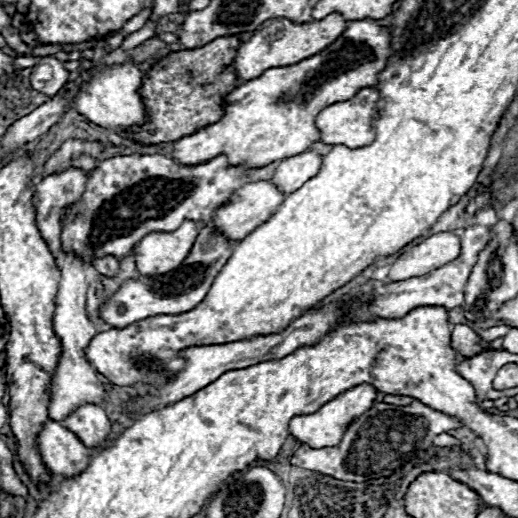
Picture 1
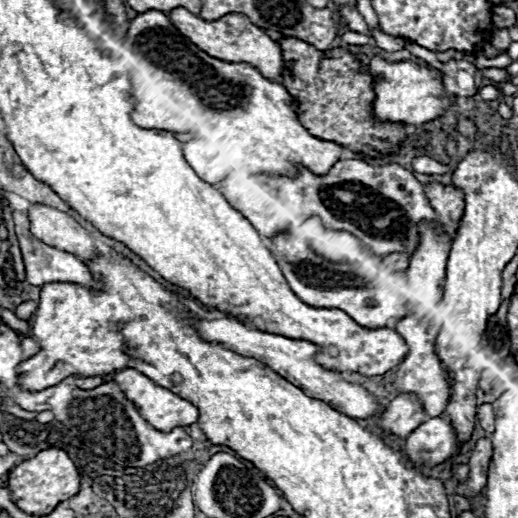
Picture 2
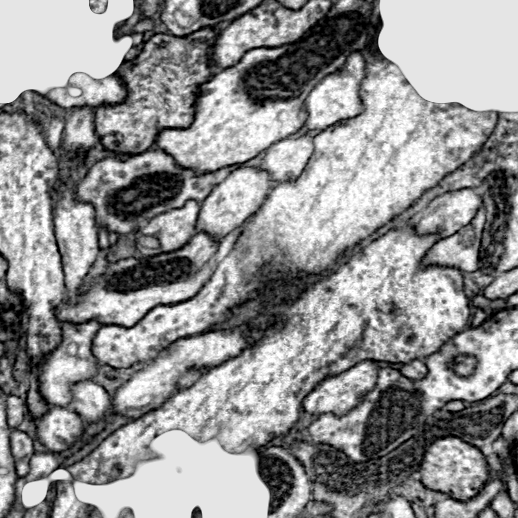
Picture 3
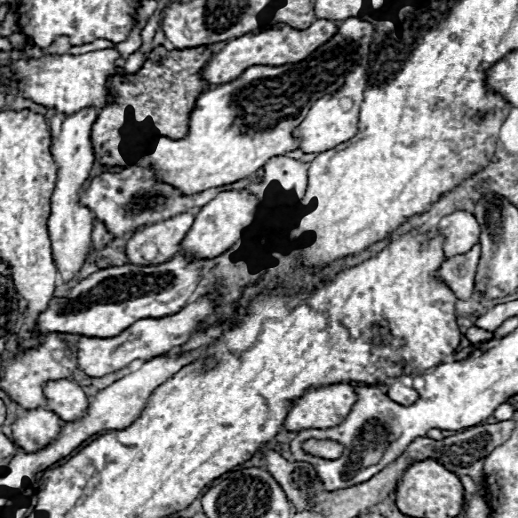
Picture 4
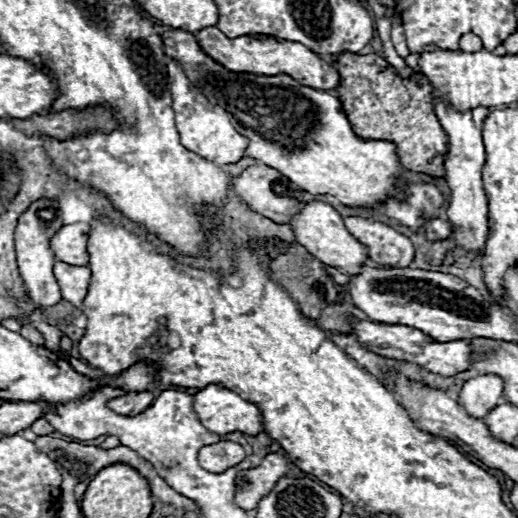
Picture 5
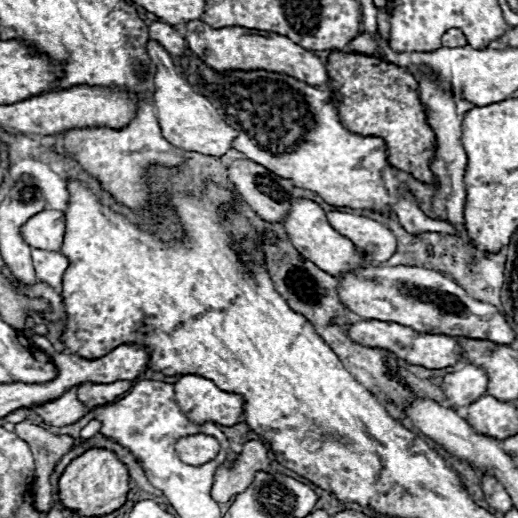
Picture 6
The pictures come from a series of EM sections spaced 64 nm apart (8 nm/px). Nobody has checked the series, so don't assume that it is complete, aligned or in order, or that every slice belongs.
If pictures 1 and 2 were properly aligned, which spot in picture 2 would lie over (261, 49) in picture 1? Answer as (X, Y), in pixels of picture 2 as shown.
(249, 45)

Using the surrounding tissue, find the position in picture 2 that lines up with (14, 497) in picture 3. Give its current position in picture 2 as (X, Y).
(488, 502)

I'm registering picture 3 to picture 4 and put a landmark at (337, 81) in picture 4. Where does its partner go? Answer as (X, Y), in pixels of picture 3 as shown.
(333, 59)

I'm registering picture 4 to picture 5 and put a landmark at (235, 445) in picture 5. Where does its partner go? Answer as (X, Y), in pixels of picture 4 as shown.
(307, 437)

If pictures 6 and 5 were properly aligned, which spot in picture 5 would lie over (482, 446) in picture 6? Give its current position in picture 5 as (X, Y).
(507, 447)

